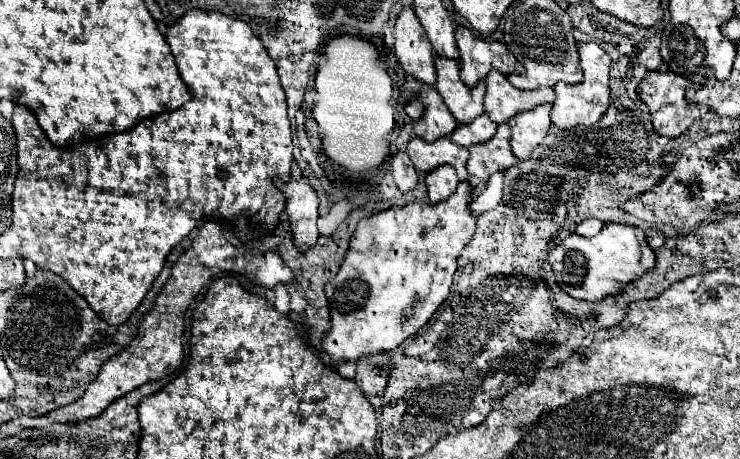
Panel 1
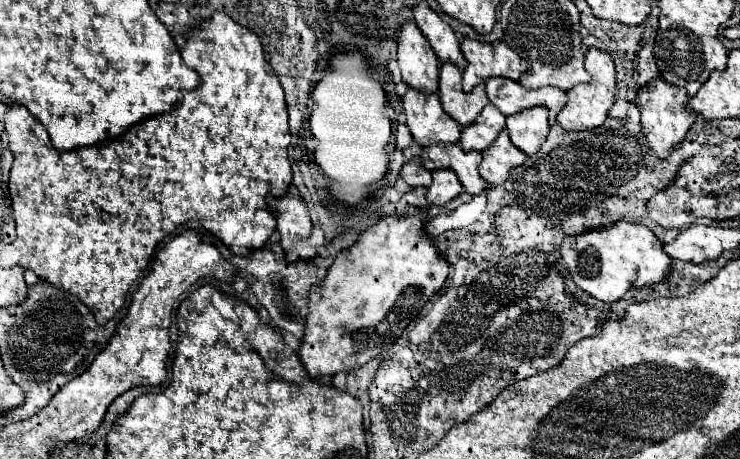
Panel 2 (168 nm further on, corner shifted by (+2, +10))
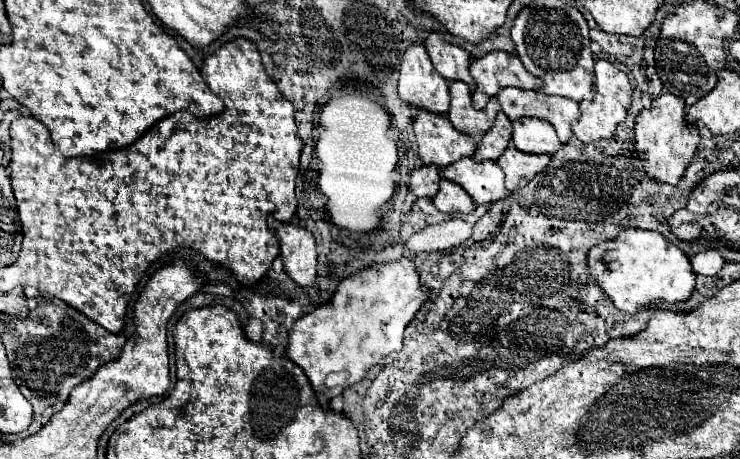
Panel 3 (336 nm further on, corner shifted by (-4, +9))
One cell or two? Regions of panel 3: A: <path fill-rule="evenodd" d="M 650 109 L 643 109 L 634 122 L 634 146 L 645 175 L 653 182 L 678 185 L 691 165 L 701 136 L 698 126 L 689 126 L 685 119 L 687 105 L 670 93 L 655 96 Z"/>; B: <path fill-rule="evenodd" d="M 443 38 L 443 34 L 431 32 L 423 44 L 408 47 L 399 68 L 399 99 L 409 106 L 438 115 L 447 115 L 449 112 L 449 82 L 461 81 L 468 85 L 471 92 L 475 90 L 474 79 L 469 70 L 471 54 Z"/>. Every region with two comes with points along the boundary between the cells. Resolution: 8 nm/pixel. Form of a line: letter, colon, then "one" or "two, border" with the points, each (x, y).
A: one
B: two, border (423, 44), (432, 66), (449, 81)

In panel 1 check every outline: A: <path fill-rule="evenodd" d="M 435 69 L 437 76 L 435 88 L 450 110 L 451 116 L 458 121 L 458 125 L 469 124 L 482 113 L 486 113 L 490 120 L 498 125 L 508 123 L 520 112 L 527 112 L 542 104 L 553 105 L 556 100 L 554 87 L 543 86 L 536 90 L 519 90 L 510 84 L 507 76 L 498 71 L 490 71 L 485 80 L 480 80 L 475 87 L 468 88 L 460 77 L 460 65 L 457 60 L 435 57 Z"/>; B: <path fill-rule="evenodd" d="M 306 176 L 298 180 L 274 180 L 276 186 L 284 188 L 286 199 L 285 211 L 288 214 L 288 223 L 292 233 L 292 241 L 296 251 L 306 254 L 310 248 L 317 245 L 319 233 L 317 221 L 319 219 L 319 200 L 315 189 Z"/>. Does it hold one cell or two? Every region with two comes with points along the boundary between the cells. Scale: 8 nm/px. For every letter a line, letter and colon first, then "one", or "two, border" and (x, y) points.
A: two, border (485, 80), (485, 92), (482, 100), (484, 112)
B: one

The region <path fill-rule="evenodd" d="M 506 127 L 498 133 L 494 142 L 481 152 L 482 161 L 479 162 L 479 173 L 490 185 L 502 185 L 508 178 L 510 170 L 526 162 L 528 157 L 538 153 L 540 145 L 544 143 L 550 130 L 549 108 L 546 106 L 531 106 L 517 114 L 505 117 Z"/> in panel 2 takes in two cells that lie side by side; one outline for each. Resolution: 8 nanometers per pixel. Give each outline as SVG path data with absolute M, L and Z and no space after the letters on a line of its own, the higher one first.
M531 106L517 114L505 117L505 124L512 144L529 157L538 153L550 130L549 108Z
M506 127L498 133L494 142L481 152L481 156L479 173L490 185L502 185L510 170L522 165L529 157L512 144Z

